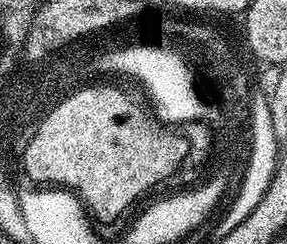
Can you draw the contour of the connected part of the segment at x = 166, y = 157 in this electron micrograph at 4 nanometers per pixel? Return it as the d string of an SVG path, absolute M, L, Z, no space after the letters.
M103 84L79 88L45 122L29 152L21 158L24 177L66 183L80 191L101 218L111 218L151 180L164 178L173 170L185 152L183 142L157 142L157 132L147 128L147 119L122 93L114 93Z

